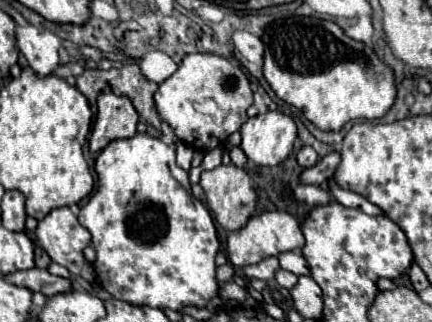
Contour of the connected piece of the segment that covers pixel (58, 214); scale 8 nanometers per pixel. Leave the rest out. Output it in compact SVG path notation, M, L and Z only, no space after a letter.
M56 208L38 222L36 238L48 252L52 262L66 266L72 276L94 280L94 268L82 250L90 244L90 232L78 222L72 208Z

